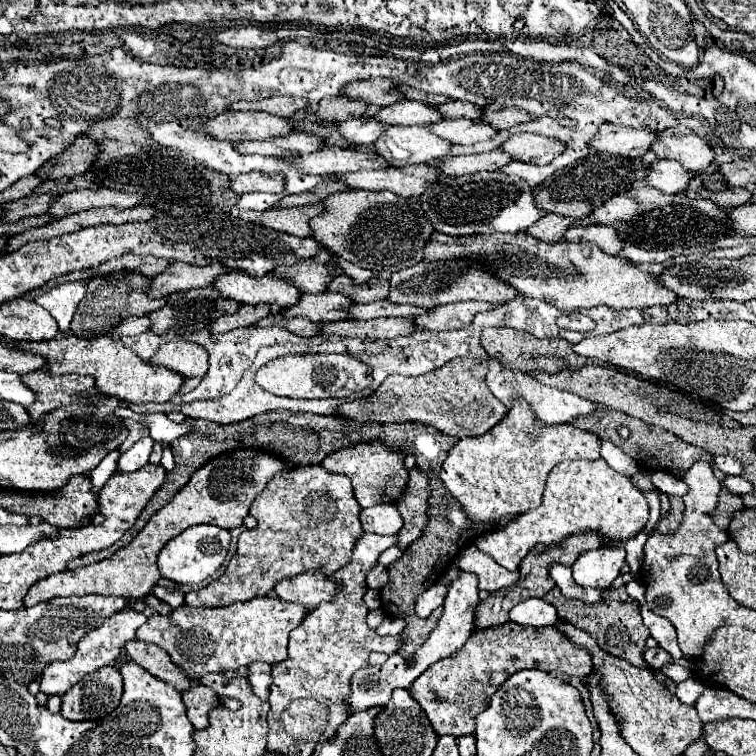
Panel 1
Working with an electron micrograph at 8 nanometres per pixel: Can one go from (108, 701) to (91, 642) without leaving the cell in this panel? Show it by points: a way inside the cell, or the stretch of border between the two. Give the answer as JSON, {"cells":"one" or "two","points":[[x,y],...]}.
{"cells":"two","points":[[61,698],[86,675],[98,671],[102,667],[118,663]]}

